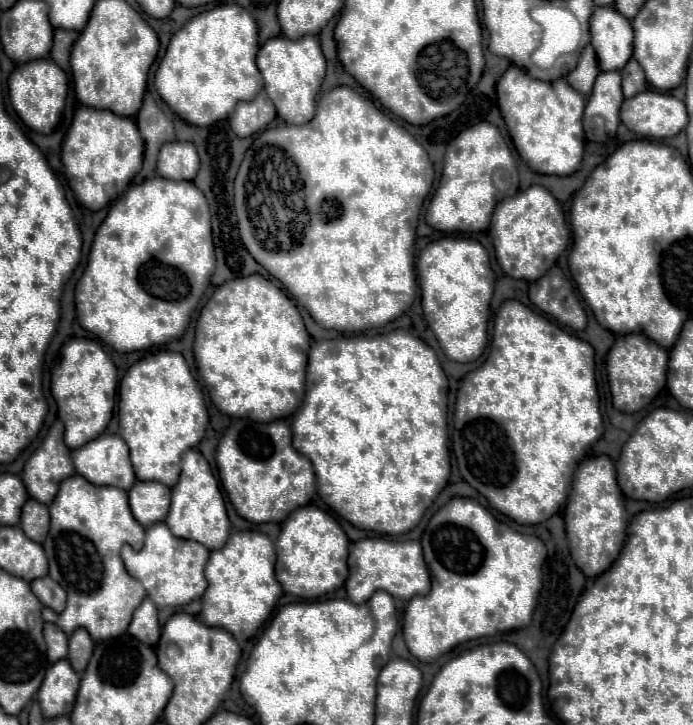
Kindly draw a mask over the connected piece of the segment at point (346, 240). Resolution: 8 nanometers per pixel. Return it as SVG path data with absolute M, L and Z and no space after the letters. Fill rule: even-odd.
M337 86L319 98L311 122L305 126L269 128L245 152L235 182L241 242L319 326L337 332L385 326L399 318L415 298L415 228L423 200L431 192L433 174L427 152L405 128L353 88ZM317 128L323 128L323 138L313 132ZM303 206L309 214L307 226L303 226Z

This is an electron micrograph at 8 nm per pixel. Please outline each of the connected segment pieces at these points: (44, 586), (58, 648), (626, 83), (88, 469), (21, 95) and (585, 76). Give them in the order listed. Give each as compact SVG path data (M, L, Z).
M49 576L45 578L37 578L31 582L31 590L33 594L39 598L39 602L55 612L63 612L65 610L65 602L67 602L67 594L65 590L55 582L51 580Z
M45 624L43 636L47 642L47 658L49 662L57 662L61 658L67 658L67 634L53 624Z
M633 58L621 70L621 76L623 76L623 94L625 94L625 98L631 98L633 94L639 94L641 90L647 88L645 72L637 64L637 60L633 60Z
M101 434L71 452L75 472L95 486L117 486L129 490L135 482L129 448L117 434Z
M35 60L19 64L9 76L9 98L17 116L35 132L51 134L57 126L67 96L67 76L51 60Z
M585 46L581 56L579 56L579 62L577 62L577 68L573 72L567 74L567 82L581 94L589 94L591 88L593 88L593 82L599 74L599 66L597 66L597 58L595 58L595 50L593 46Z

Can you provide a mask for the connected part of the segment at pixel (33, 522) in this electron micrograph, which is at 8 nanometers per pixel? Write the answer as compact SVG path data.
M29 498L23 506L21 528L35 542L43 542L49 532L49 508L45 504L33 502L33 498Z

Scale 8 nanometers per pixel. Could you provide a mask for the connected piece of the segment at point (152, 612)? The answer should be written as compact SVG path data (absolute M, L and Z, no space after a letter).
M143 598L139 608L133 612L133 620L127 630L131 636L135 636L139 642L145 642L147 646L155 646L159 642L161 630L157 622L157 606L149 598Z

